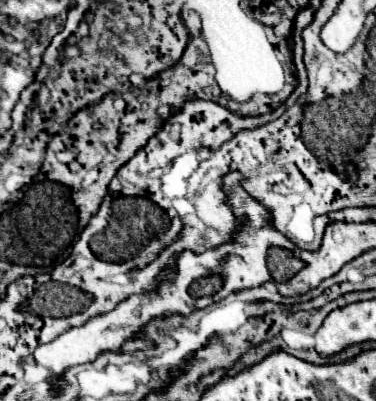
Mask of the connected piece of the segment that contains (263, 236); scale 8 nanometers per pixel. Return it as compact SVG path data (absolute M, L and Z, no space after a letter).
M230 173L224 179L224 187L230 195L230 203L234 207L234 213L246 215L246 223L242 231L234 237L234 241L208 249L202 255L194 255L192 251L184 251L178 257L178 271L176 273L164 273L164 283L156 293L140 293L128 297L124 303L120 303L114 311L92 317L86 325L82 327L72 327L70 331L62 333L56 337L52 343L40 345L34 351L34 359L38 365L48 369L48 379L50 381L60 381L66 373L66 369L80 365L80 363L92 363L100 353L112 351L120 353L122 345L136 337L146 323L150 323L156 317L168 317L168 315L190 315L196 309L204 309L230 293L244 291L244 289L254 289L270 281L270 273L266 269L266 253L270 247L280 247L280 249L294 249L294 245L288 239L282 239L280 233L270 225L268 211L254 201L242 187L240 187L240 173Z

